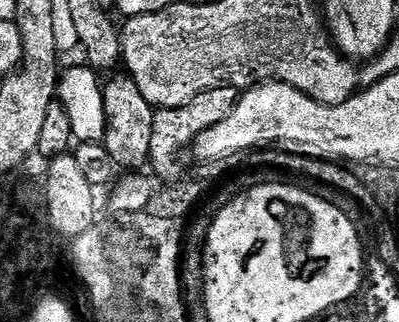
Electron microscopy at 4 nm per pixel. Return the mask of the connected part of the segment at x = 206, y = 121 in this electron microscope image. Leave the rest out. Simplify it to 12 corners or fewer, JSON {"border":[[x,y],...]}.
{"border":[[211,88],[154,114],[150,167],[178,181],[179,152],[232,113],[240,89]]}

